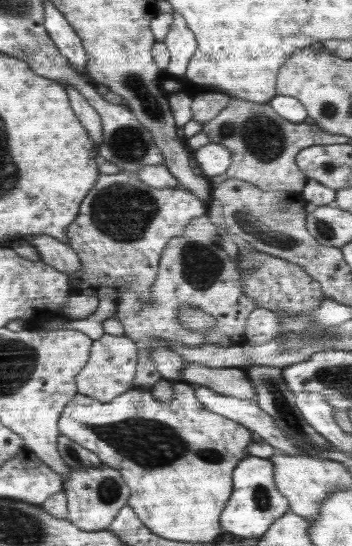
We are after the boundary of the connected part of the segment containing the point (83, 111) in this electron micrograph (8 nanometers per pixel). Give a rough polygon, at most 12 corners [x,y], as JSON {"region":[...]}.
{"region":[[63,84],[75,116],[97,153],[103,138],[101,115],[73,86]]}

